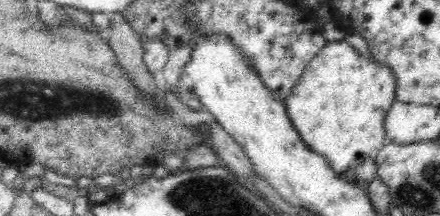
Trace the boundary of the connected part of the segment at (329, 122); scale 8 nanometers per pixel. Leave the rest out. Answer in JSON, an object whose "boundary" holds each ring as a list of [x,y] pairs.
{"boundary":[[[346,41],[326,43],[323,48],[306,64],[298,82],[294,85],[289,97],[283,100],[289,121],[307,149],[325,158],[327,165],[340,176],[349,168],[355,169],[383,146],[385,129],[383,120],[391,108],[396,95],[396,81],[393,71],[387,65],[375,63],[370,55],[359,55]]]}

